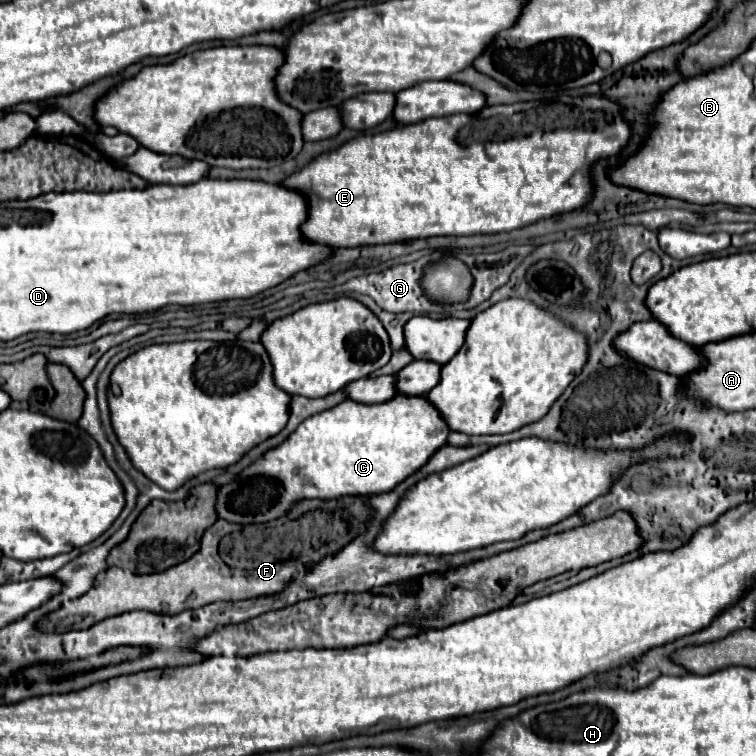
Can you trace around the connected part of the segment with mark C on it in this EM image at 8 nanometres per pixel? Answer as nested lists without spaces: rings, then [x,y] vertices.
[[[398,394],[396,398],[382,404],[360,404],[354,400],[344,400],[336,408],[320,412],[312,416],[312,420],[300,424],[294,436],[288,436],[288,440],[282,446],[268,450],[256,464],[238,474],[240,478],[238,482],[232,484],[232,492],[222,490],[218,496],[216,504],[218,518],[238,524],[268,522],[288,512],[294,500],[302,498],[332,500],[348,494],[360,496],[360,494],[382,494],[394,490],[400,482],[404,482],[420,466],[424,466],[426,460],[430,460],[430,456],[436,450],[440,450],[446,444],[450,432],[452,430],[448,430],[448,424],[444,424],[440,412],[424,396]]]

